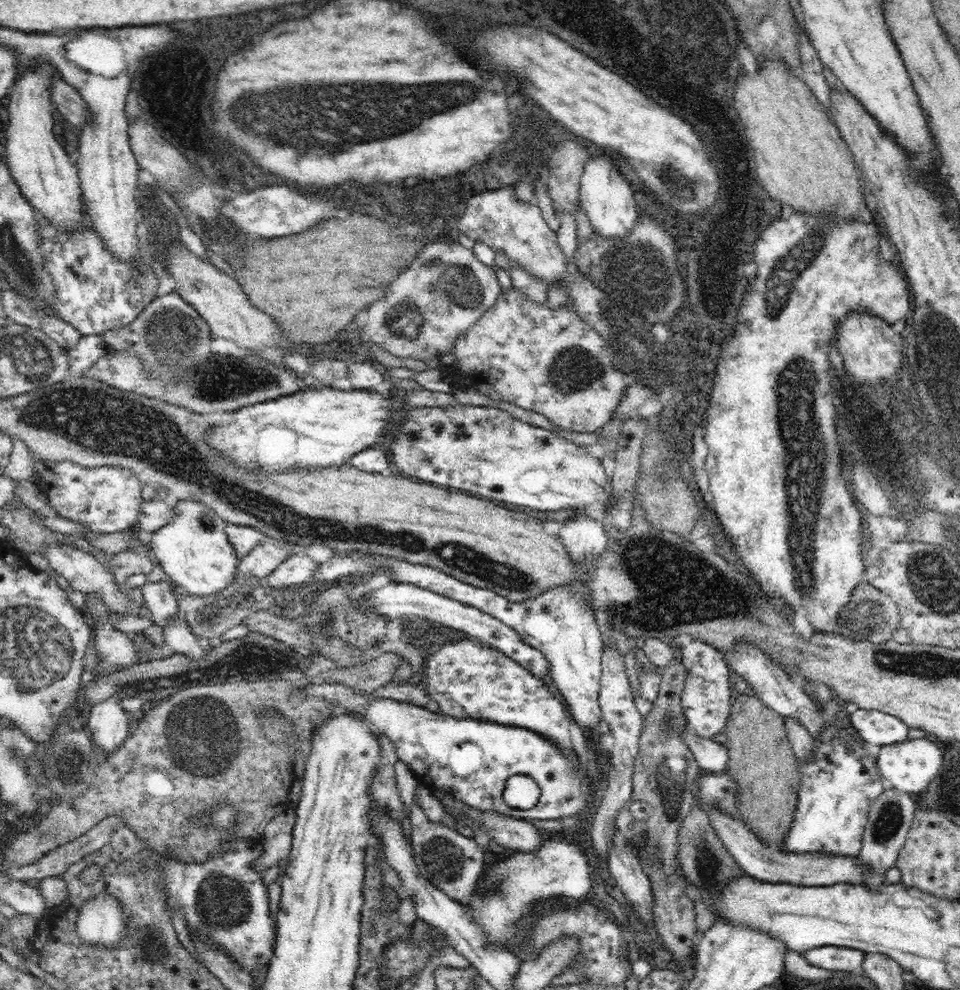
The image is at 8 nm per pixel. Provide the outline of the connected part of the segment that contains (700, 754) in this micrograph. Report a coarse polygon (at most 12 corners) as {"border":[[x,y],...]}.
{"border":[[683,728],[680,737],[700,769],[726,769],[725,746]]}

